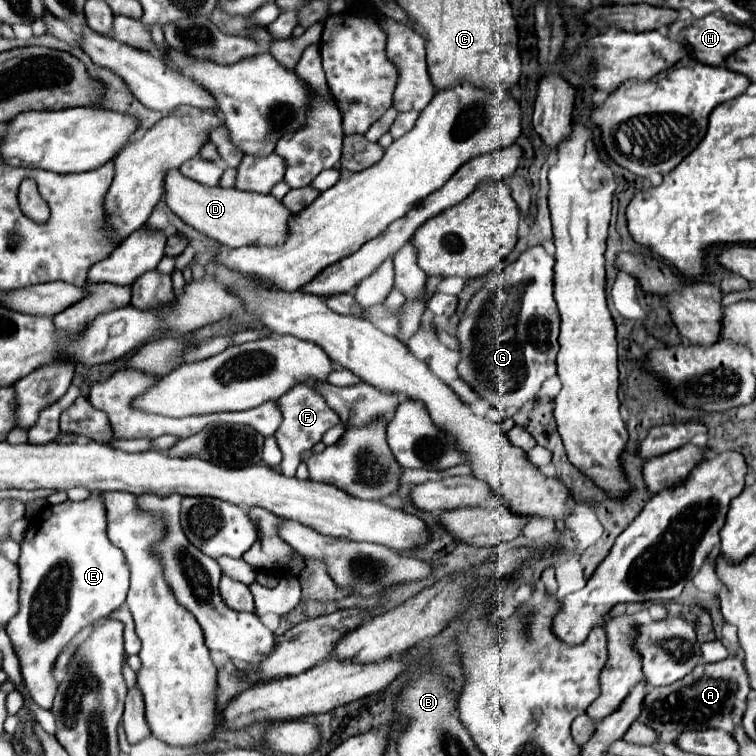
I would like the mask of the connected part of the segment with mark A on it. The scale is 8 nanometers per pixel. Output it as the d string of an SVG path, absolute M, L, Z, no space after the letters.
M725 658L721 662L701 662L685 678L663 686L651 688L643 700L643 710L639 722L651 726L659 734L669 734L675 730L707 730L719 728L723 716L731 714L735 700L745 700L749 694L749 680L745 666L739 658Z

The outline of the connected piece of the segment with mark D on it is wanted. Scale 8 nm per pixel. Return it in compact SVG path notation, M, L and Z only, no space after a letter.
M169 170L165 174L163 184L163 200L165 204L189 226L199 230L201 234L217 240L227 248L239 248L247 244L281 244L287 232L287 220L291 212L271 194L257 194L257 192L243 192L237 188L211 188L181 176L179 170Z

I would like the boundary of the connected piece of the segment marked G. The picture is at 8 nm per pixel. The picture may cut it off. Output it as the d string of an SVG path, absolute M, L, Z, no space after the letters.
M531 246L527 248L513 264L505 266L501 272L497 272L493 278L489 278L485 282L485 286L471 298L469 306L467 306L467 318L459 322L457 326L457 338L459 338L459 350L461 350L461 362L457 366L457 372L459 376L481 396L485 398L487 402L491 402L491 406L499 408L499 410L519 410L523 408L529 400L535 398L535 394L539 392L543 380L547 380L549 376L555 374L557 370L557 364L555 364L555 358L557 358L557 352L559 352L559 342L557 342L557 336L559 336L559 310L557 310L557 304L555 304L555 298L553 298L553 256L543 248L543 246Z

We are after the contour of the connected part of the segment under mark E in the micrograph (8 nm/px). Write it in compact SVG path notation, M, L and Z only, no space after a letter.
M93 492L81 502L67 500L57 506L45 506L29 520L17 566L21 574L21 608L5 630L21 660L23 680L31 698L49 710L57 692L53 662L59 650L79 630L117 610L129 590L129 564L125 554L107 538L103 496Z

